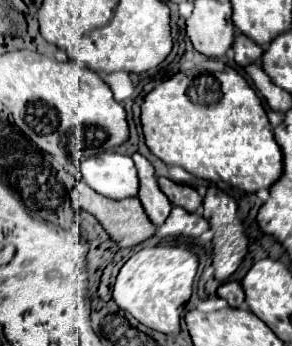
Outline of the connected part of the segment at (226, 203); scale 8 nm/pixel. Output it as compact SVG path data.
M210 186L206 196L204 196L204 218L210 222L210 228L216 228L214 238L212 238L212 244L214 244L212 266L216 270L214 276L216 276L218 282L226 282L236 272L236 268L240 266L240 262L244 260L244 256L248 252L248 238L246 238L244 226L242 226L242 222L238 218L236 200L230 198L226 192L222 192L220 188Z

